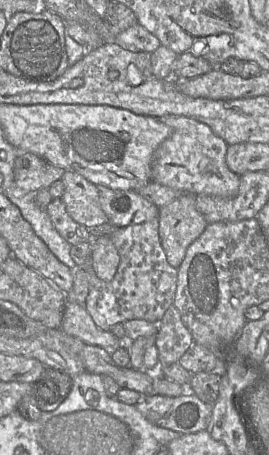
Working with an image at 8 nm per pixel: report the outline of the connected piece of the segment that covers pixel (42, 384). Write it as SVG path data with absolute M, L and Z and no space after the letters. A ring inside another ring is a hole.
M46 368L32 384L32 395L42 412L54 411L72 388L72 377L64 372Z

